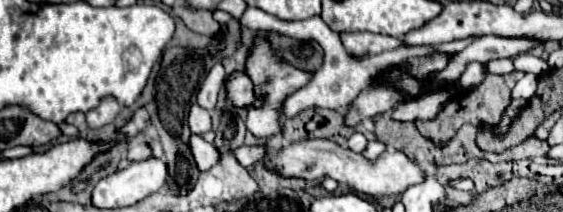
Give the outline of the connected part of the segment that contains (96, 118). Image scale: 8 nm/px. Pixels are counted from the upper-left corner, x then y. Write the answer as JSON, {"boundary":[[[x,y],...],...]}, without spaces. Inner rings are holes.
{"boundary":[[[102,99],[102,103],[94,111],[86,113],[86,123],[90,129],[100,129],[112,123],[118,113],[120,113],[120,105],[114,103],[114,99]]]}

